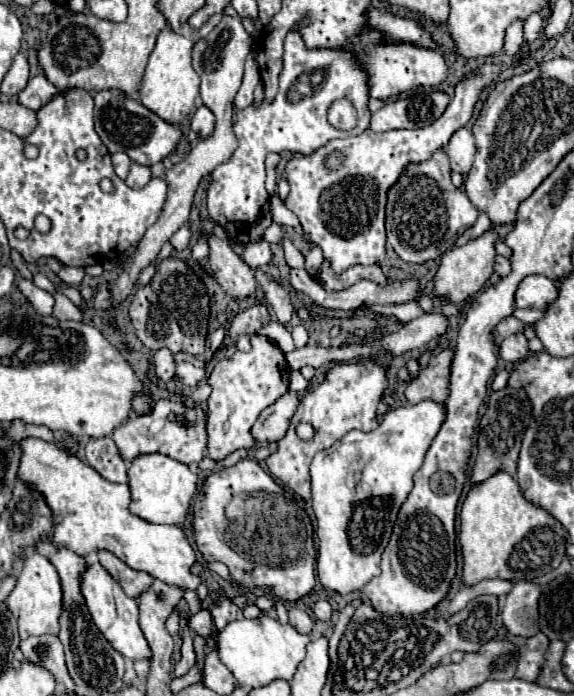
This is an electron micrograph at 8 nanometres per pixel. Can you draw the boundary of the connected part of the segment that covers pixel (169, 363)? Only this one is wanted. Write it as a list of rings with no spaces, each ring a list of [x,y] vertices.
[[[162,348],[154,354],[154,372],[156,378],[162,382],[170,382],[174,378],[174,358],[170,350]]]

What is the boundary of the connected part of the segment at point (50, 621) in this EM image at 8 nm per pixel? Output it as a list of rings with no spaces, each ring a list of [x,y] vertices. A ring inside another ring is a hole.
[[[30,552],[22,564],[22,570],[16,578],[16,586],[8,596],[8,610],[14,614],[20,630],[20,638],[42,636],[42,634],[58,634],[60,632],[60,614],[62,614],[62,586],[60,576],[54,564],[40,556],[38,552]]]

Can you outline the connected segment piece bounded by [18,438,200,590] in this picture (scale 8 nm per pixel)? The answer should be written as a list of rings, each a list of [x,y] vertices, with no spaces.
[[[40,438],[20,440],[20,466],[18,478],[32,490],[40,492],[54,516],[52,544],[54,548],[68,548],[78,556],[88,556],[98,550],[110,550],[134,570],[148,572],[150,576],[184,590],[196,590],[200,578],[188,570],[196,562],[196,552],[186,540],[180,526],[150,524],[128,510],[130,490],[128,484],[114,484],[104,480],[92,466],[84,464],[76,454],[60,448],[58,444]]]

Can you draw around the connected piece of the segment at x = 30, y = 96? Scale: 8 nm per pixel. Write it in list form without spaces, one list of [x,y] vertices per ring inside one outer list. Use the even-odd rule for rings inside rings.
[[[42,74],[36,78],[30,78],[28,86],[16,96],[18,104],[30,108],[30,110],[38,110],[42,104],[50,102],[54,98],[54,94],[60,92],[58,88],[54,88]]]

